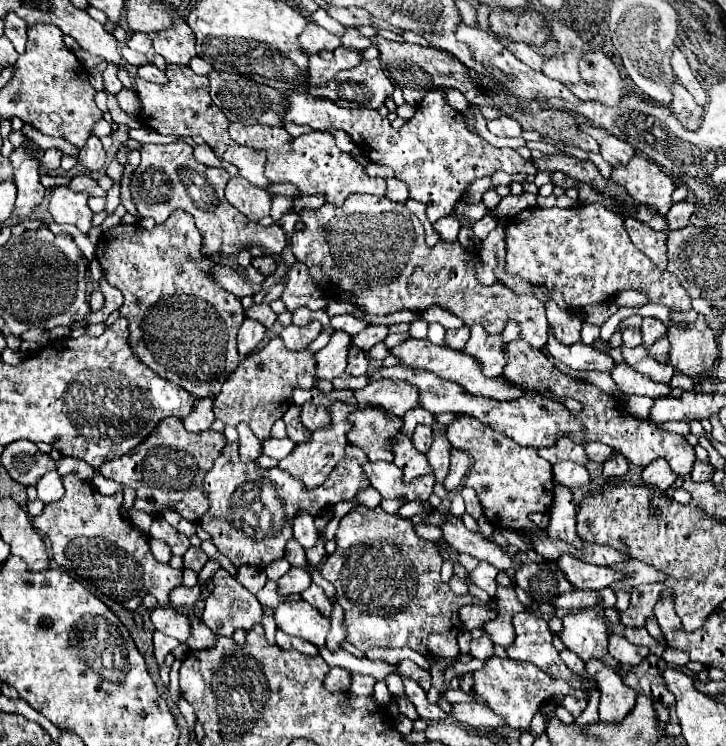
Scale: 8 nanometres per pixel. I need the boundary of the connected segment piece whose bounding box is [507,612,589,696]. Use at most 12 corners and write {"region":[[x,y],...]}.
{"region":[[533,612],[513,618],[509,658],[531,662],[589,696],[551,644],[549,624]]}

